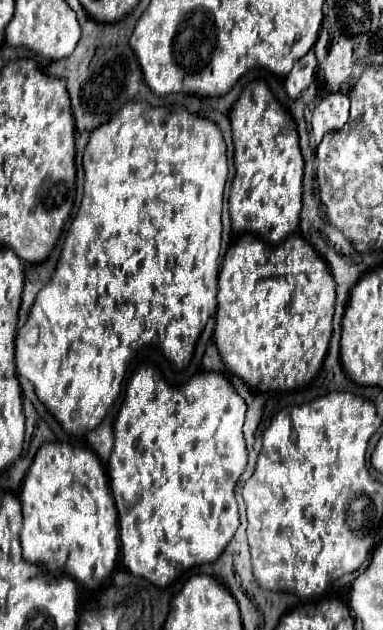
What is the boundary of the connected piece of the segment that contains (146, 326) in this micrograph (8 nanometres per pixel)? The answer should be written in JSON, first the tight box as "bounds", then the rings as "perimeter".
{"bounds":[16,101,228,435],"perimeter":[[[130,101],[112,117],[112,121],[100,125],[100,129],[92,131],[88,141],[88,149],[84,151],[84,197],[78,209],[76,219],[70,225],[68,237],[64,241],[58,265],[50,277],[50,281],[40,289],[36,301],[28,313],[26,325],[16,335],[16,371],[18,375],[26,377],[38,395],[38,399],[46,405],[46,409],[58,419],[62,429],[70,435],[84,435],[86,431],[94,429],[106,415],[106,409],[116,401],[120,395],[122,379],[126,367],[134,353],[144,343],[156,343],[164,355],[178,367],[186,367],[192,359],[194,345],[210,319],[216,311],[216,281],[218,281],[218,255],[220,255],[220,233],[222,233],[222,195],[228,177],[228,163],[226,163],[226,143],[218,125],[210,119],[200,115],[188,113],[186,107],[150,107],[142,101]]]}

